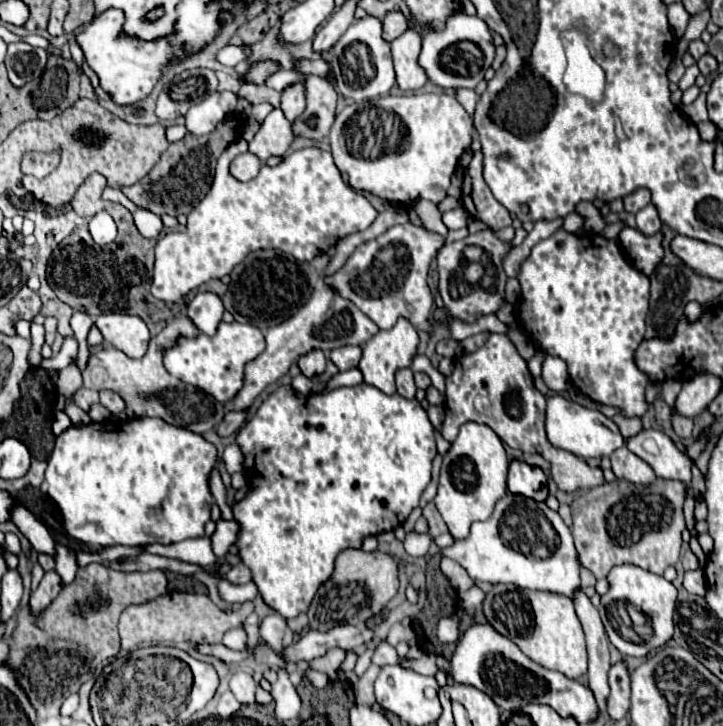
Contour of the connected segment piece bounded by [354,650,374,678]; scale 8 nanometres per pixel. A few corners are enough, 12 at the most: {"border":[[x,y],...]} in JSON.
{"border":[[365,651],[358,657],[354,672],[359,678],[371,664],[374,651]]}

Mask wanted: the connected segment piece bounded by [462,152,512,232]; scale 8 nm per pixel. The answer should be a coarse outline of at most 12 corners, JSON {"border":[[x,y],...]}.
{"border":[[482,152],[468,164],[462,196],[472,218],[494,232],[512,224],[482,176]]}

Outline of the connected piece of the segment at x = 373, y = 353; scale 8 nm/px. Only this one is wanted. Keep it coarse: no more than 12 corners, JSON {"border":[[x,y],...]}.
{"border":[[406,318],[362,348],[364,382],[396,392],[394,374],[410,368],[418,332]]}

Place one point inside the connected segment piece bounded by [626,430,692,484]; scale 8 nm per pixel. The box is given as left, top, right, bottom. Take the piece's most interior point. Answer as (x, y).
(654, 447)

